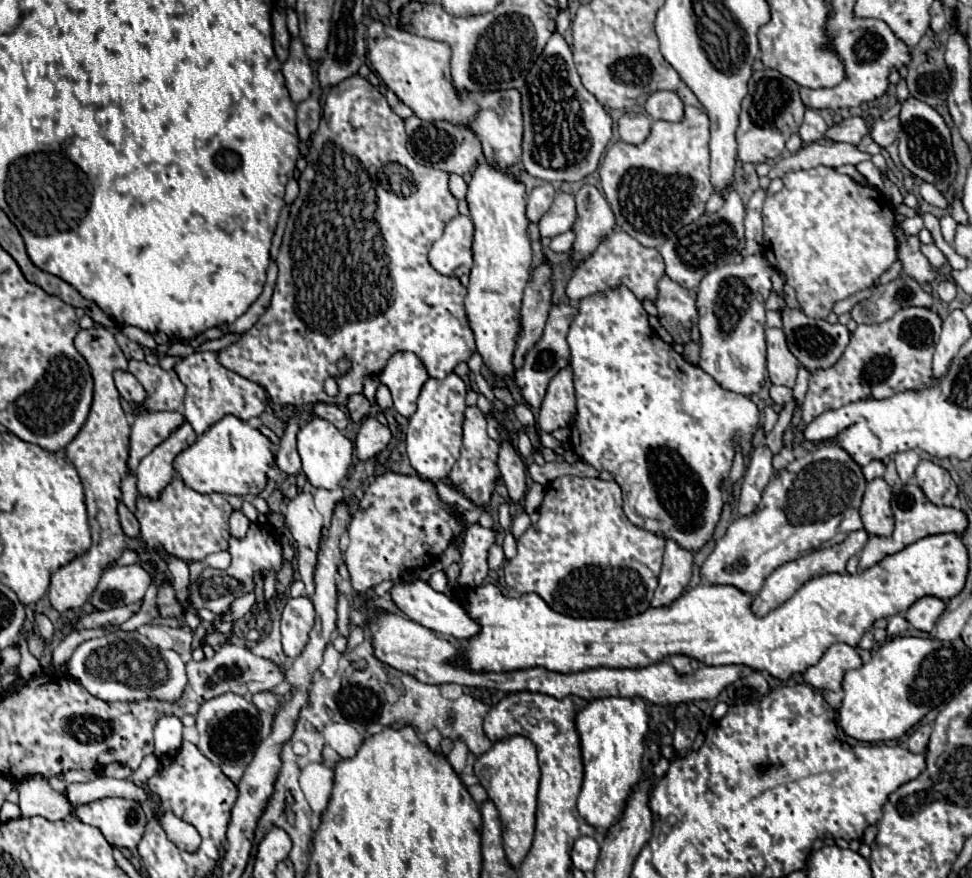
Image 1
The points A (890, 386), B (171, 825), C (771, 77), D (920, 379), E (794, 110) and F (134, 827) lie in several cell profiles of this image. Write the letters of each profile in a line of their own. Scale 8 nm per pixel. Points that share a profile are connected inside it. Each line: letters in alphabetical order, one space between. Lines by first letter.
A D
B
C E
F

